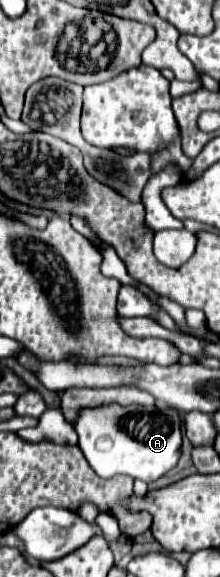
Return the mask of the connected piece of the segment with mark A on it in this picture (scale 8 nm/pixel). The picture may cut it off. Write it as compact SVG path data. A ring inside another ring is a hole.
M116 402L100 404L96 408L78 410L74 430L78 432L80 450L100 478L126 474L136 480L154 482L170 472L180 460L182 414L174 408L120 406Z

